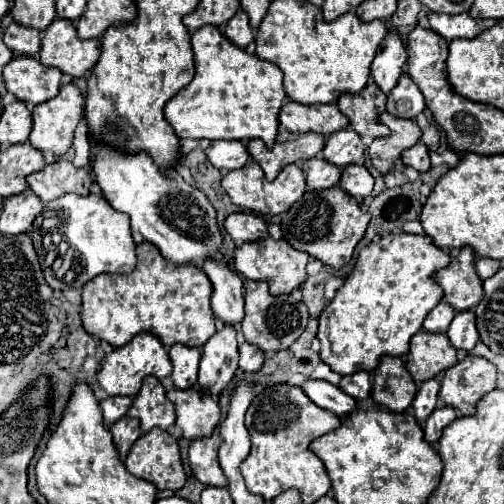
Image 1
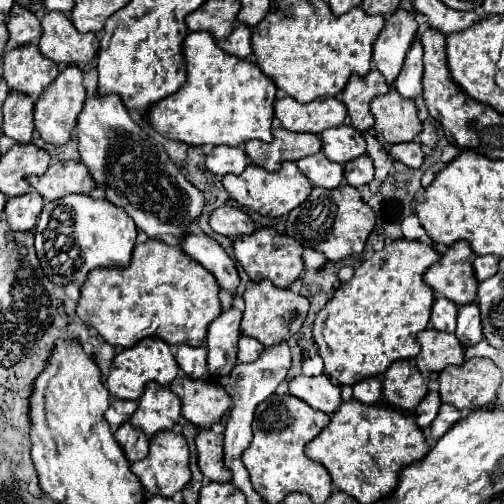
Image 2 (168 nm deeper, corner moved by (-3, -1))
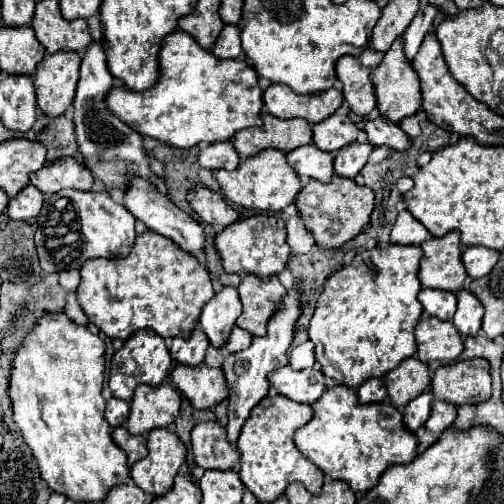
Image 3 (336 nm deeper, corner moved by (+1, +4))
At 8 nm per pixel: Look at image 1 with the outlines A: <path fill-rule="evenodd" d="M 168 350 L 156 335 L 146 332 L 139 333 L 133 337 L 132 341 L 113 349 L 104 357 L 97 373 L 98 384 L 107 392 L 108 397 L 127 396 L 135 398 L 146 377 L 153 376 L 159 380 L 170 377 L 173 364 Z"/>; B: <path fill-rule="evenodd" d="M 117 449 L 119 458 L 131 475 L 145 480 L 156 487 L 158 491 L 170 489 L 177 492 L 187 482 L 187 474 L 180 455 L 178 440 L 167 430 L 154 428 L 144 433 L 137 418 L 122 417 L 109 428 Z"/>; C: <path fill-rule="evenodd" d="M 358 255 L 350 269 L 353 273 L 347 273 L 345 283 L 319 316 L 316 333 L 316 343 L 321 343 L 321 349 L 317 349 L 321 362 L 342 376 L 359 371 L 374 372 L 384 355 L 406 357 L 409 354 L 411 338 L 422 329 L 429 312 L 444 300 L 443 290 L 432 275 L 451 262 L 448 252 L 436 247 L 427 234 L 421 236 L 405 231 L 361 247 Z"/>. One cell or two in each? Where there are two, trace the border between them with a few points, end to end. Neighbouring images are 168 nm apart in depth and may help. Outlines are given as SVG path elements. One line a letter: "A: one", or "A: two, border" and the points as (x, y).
A: one
B: two, border (144, 434), (132, 445), (124, 462)
C: one

